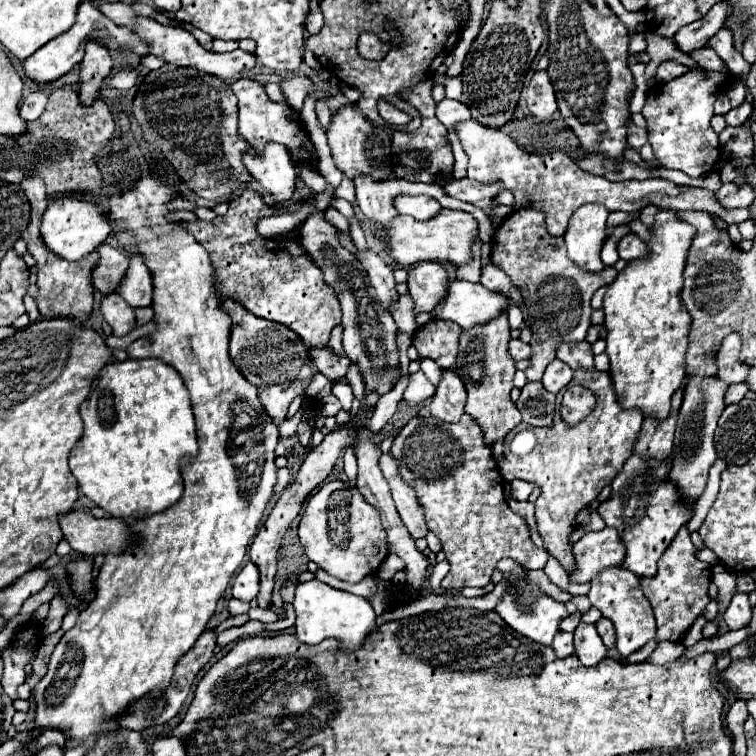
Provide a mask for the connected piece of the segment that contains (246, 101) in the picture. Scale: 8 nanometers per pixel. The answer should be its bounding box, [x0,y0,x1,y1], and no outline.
[232,80,318,174]

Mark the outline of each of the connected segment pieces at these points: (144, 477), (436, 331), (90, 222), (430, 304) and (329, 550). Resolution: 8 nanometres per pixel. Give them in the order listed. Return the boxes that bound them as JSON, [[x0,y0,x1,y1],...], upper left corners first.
[[70,358,198,518],[412,320,462,368],[42,196,110,260],[408,262,448,314],[298,480,388,584]]

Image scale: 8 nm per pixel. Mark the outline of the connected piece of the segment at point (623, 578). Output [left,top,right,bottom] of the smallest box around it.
[590,566,656,658]

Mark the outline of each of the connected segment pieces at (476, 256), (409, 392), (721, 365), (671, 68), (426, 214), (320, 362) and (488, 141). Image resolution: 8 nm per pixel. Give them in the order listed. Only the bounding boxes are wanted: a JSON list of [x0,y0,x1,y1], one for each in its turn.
[[456,243,481,283],[404,372,436,406],[716,334,750,384],[656,62,688,82],[394,196,440,220],[308,346,350,384],[454,120,748,236]]

